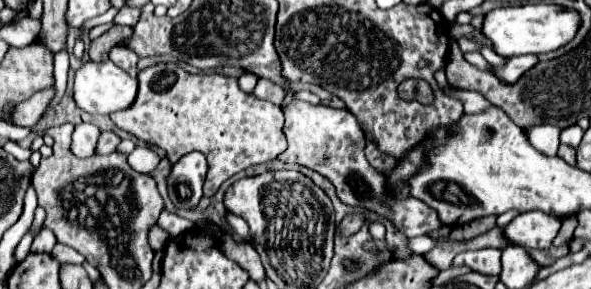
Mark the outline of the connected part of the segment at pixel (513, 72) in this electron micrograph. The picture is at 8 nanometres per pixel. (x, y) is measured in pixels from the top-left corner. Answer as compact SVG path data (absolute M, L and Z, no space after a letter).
M523 55L523 57L509 57L507 65L503 69L497 69L497 75L505 79L507 83L517 83L521 75L525 75L529 69L533 69L539 63L537 55Z

